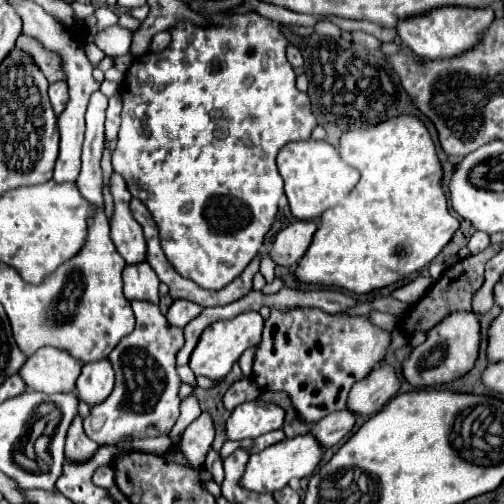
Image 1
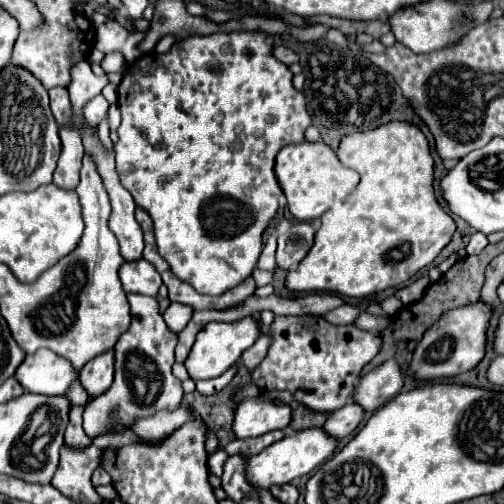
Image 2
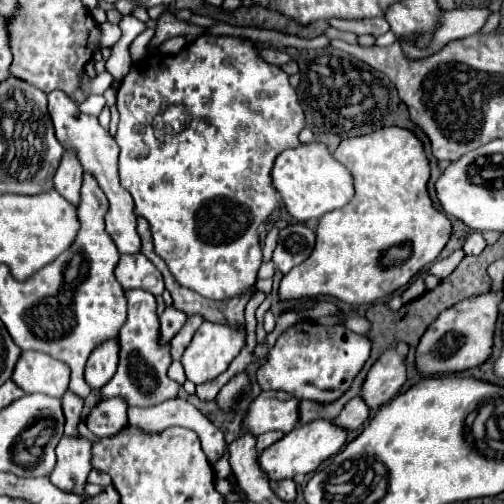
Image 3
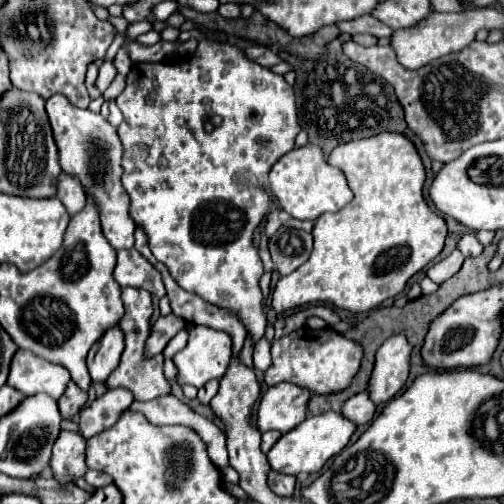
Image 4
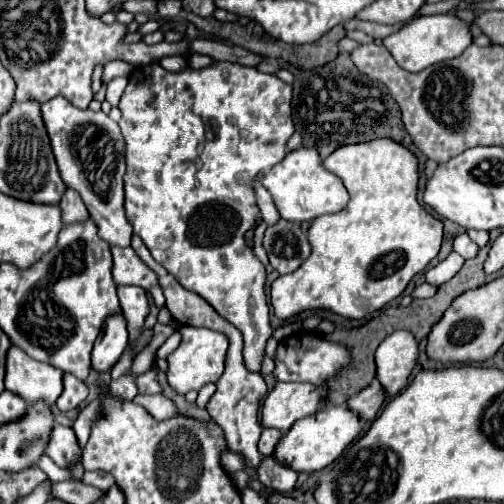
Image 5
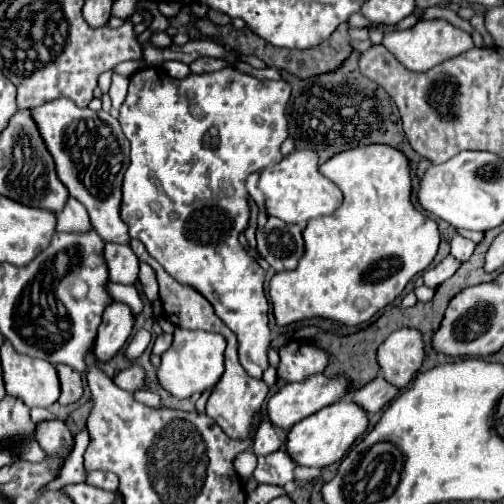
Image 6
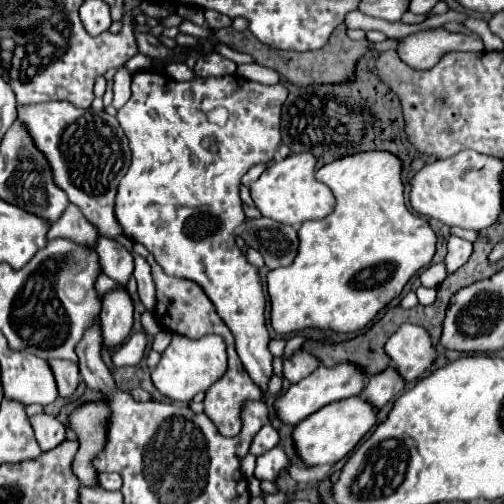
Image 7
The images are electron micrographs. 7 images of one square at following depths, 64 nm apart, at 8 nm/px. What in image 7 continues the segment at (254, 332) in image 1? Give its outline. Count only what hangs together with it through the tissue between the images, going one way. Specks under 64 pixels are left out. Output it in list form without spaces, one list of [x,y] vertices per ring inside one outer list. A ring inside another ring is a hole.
[[[172,334],[172,342],[162,354],[160,364],[152,370],[150,380],[156,390],[174,400],[174,402],[190,402],[198,392],[206,392],[220,376],[224,376],[228,368],[226,344],[220,336],[204,336],[200,340],[190,340],[178,334]]]

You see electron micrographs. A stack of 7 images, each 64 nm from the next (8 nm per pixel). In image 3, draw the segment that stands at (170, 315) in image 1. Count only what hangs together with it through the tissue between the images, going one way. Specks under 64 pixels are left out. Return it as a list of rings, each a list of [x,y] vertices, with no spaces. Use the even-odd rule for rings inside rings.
[[[166,308],[164,310],[164,314],[160,316],[160,340],[164,340],[164,344],[166,342],[170,342],[176,334],[178,334],[178,330],[184,326],[184,322],[186,322],[186,314],[180,314],[176,308]]]

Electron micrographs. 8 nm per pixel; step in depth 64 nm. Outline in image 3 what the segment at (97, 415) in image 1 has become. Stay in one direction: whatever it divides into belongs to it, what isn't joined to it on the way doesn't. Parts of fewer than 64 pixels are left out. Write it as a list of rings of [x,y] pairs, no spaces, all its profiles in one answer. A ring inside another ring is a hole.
[[[128,290],[128,320],[124,328],[120,328],[120,364],[112,380],[102,388],[102,398],[122,396],[130,406],[150,406],[164,402],[168,398],[178,396],[180,384],[166,376],[166,370],[172,362],[170,358],[170,344],[160,344],[160,324],[156,316],[156,300],[150,292],[144,290]]]

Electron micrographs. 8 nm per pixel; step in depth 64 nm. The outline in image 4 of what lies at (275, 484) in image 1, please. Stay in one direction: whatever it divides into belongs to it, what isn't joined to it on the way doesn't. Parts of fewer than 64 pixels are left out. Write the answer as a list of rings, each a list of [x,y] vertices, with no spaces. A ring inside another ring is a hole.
[[[322,412],[318,416],[308,416],[304,422],[300,422],[294,430],[284,434],[268,452],[268,462],[272,470],[282,474],[312,474],[322,470],[322,466],[336,454],[342,452],[342,448],[350,442],[352,434],[356,432],[356,424],[352,424],[346,416],[340,412]]]

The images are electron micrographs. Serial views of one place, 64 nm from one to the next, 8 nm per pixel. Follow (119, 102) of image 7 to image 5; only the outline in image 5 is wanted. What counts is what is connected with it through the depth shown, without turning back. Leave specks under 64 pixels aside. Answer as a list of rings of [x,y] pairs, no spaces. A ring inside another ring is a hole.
[[[122,76],[122,78],[114,78],[110,84],[108,84],[108,90],[106,90],[106,100],[112,104],[112,106],[118,106],[122,94],[124,94],[124,88],[128,84],[128,78]]]

